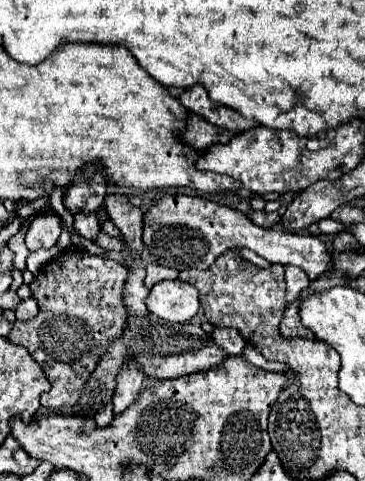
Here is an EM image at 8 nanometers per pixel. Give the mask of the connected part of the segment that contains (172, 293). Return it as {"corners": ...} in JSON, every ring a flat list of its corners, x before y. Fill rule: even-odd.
{"corners":[[181,279,155,283,145,303,149,313,171,323,187,323,199,311,197,289]]}

